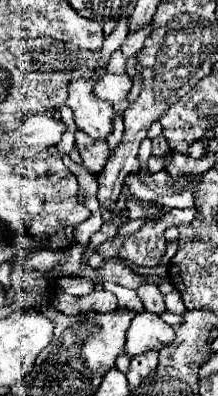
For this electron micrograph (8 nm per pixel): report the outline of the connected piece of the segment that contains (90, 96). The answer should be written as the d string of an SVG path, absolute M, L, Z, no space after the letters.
M96 68L94 76L72 80L68 84L68 100L66 100L66 104L74 112L76 126L94 140L106 138L112 132L112 120L114 120L112 104L94 96L94 84L102 74L104 70Z

